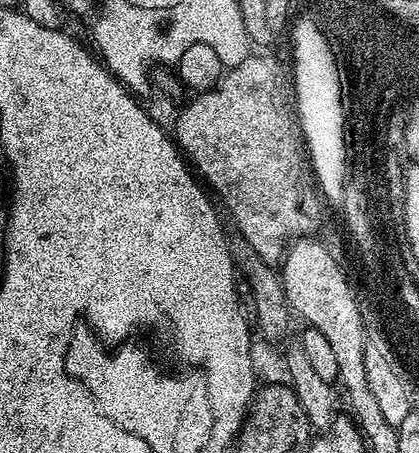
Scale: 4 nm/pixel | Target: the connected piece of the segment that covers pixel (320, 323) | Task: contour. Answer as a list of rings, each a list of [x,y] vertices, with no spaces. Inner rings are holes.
[[[298,238],[287,247],[280,261],[282,288],[286,292],[286,303],[295,313],[306,319],[311,328],[320,330],[332,345],[338,367],[337,383],[342,384],[350,404],[354,407],[353,417],[363,435],[372,432],[382,424],[378,416],[380,406],[373,402],[372,390],[368,387],[368,374],[364,371],[364,342],[368,335],[366,324],[362,321],[362,308],[346,281],[344,268],[334,268],[330,256],[322,252],[322,242],[314,238]]]

